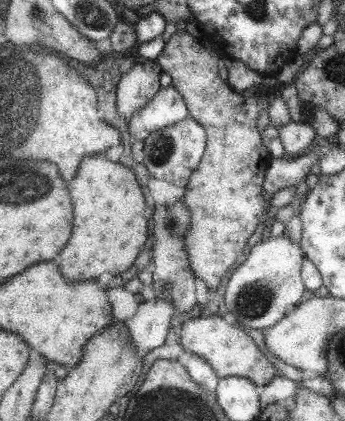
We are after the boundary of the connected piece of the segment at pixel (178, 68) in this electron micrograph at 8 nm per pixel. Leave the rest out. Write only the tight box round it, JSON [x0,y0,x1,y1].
[155,30,271,289]

